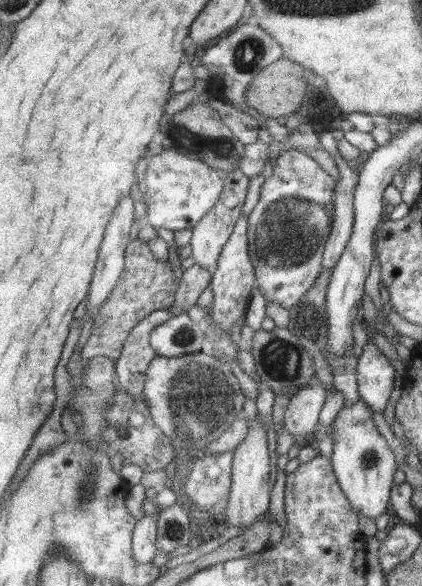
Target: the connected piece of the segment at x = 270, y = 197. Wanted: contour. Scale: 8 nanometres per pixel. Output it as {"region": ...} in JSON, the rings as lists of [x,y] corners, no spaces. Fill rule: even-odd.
{"region":[[[290,148],[276,158],[278,166],[262,184],[259,202],[248,214],[247,252],[255,267],[256,283],[268,302],[278,302],[289,311],[310,289],[323,269],[324,244],[331,232],[336,181],[306,152]]]}

